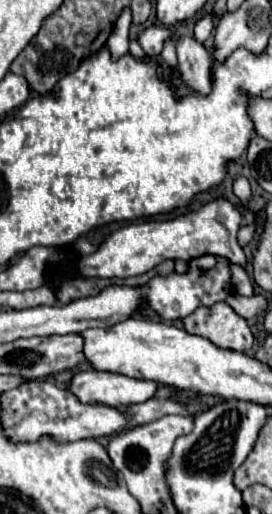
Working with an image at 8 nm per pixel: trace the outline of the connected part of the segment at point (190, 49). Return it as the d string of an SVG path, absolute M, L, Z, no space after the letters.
M181 35L177 39L177 57L179 71L183 81L197 93L207 95L211 89L211 57L207 49L195 41L195 37Z

